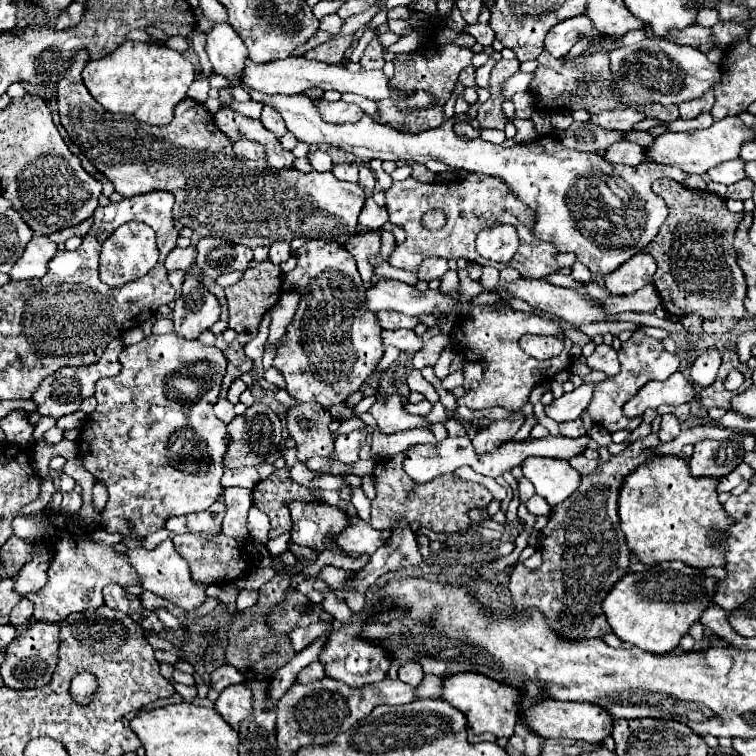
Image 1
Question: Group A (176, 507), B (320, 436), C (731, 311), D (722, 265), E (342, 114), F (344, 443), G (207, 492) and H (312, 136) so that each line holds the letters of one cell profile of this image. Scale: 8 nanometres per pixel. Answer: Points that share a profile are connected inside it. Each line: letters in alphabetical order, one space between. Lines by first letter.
A G
B
C D
E
F
H

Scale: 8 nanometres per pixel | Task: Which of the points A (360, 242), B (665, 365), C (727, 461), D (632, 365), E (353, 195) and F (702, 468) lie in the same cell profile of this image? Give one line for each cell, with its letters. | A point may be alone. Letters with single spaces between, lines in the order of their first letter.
A
B D
C F
E

